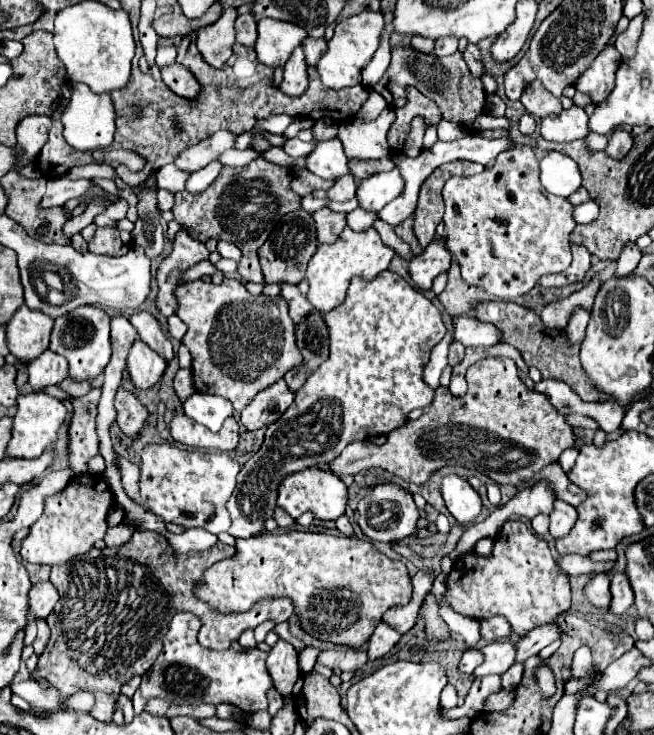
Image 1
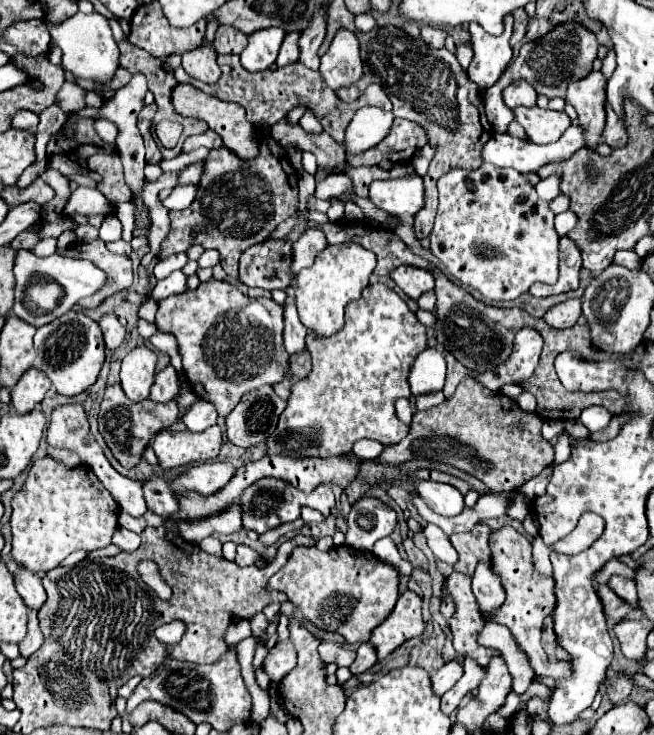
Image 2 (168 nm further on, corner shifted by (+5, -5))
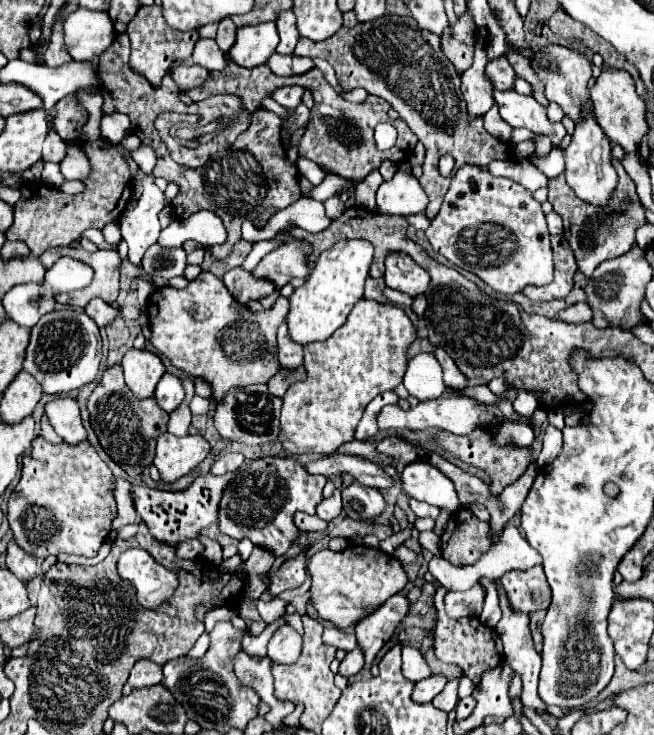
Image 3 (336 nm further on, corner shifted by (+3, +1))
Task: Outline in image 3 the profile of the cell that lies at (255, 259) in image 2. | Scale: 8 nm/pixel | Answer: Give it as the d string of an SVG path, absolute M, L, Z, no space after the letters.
M242 267L230 269L222 279L228 291L244 305L248 305L248 301L252 299L266 297L278 289L274 283L268 283L268 279L254 277L250 271L244 271Z

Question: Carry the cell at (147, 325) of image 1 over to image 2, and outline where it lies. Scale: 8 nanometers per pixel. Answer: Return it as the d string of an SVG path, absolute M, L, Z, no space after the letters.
M168 365L164 371L160 371L156 375L150 399L156 403L170 403L174 397L178 397L178 389L180 389L178 375L176 375L174 367Z

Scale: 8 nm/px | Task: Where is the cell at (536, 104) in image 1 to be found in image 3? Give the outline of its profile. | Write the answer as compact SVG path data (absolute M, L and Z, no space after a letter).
M506 55L494 59L492 63L488 63L486 67L486 75L492 79L494 89L498 91L508 91L514 89L514 81L516 81L516 73L512 69L512 65L508 63Z

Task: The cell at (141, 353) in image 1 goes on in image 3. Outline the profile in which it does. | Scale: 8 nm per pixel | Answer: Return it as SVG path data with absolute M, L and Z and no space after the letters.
M130 349L122 359L124 379L136 399L146 399L154 395L156 383L164 375L162 359L148 349Z

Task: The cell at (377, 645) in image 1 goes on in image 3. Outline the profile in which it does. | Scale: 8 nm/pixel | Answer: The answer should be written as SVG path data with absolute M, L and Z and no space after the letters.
M356 647L356 649L350 651L350 653L344 657L344 661L340 663L340 675L352 677L352 675L356 675L362 667L364 667L364 653L360 653L358 647Z

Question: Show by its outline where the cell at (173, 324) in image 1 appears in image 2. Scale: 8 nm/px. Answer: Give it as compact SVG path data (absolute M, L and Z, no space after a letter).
M154 333L152 337L150 337L150 343L154 345L154 347L158 347L162 353L168 353L170 355L170 359L172 359L172 367L180 373L182 371L182 359L180 359L180 355L178 355L178 349L176 349L176 339L174 339L174 335L170 335L170 333Z

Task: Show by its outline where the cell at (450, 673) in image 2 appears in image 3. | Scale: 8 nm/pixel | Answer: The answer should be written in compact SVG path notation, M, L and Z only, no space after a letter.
M442 673L440 675L430 675L430 677L426 677L426 679L416 683L412 699L416 703L428 703L446 687L446 683L448 683L448 679Z

